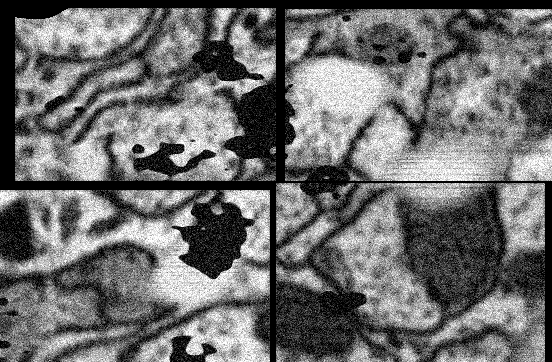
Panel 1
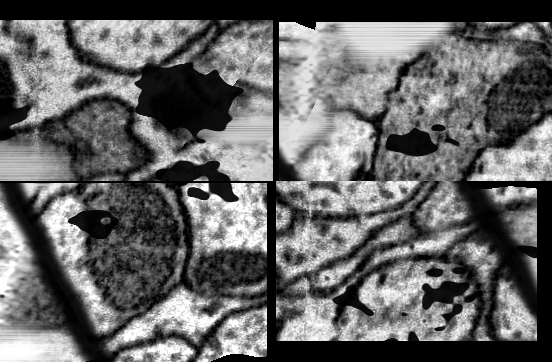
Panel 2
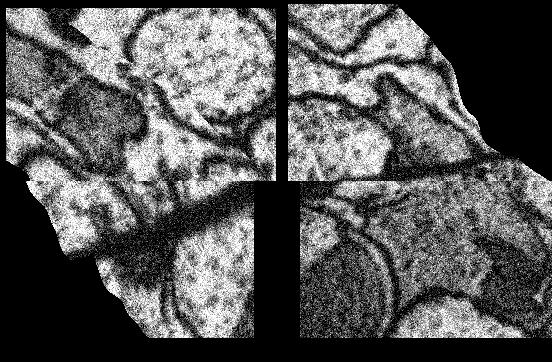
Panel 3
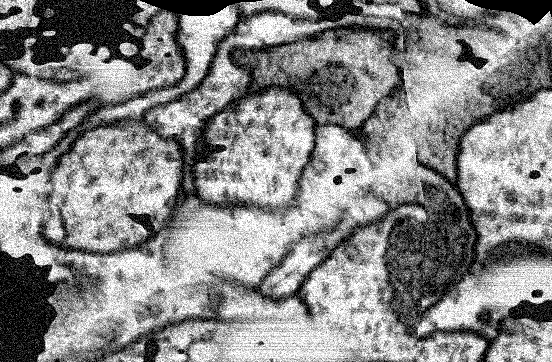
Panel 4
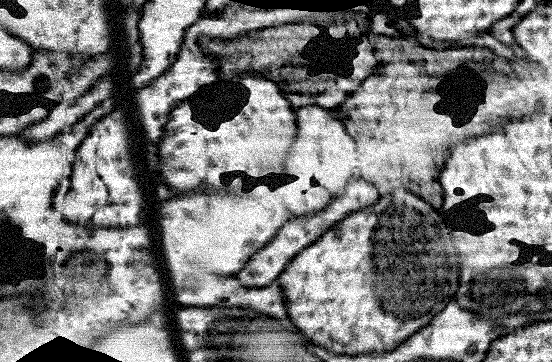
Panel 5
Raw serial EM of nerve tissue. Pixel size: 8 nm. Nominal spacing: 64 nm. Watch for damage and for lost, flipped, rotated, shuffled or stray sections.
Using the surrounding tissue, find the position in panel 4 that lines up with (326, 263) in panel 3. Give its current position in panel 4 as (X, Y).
(396, 254)

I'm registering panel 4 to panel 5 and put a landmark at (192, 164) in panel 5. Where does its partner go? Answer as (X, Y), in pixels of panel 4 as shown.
(212, 181)

